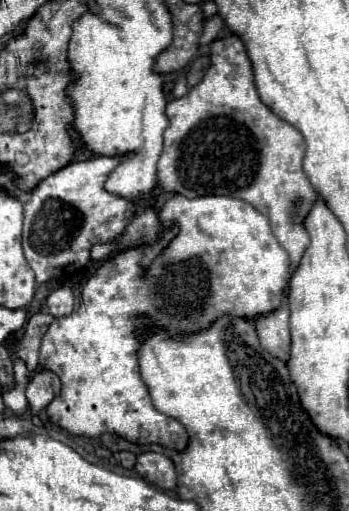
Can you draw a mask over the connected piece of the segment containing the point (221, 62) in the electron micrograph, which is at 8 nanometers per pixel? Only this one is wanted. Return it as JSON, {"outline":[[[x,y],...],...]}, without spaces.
{"outline":[[[236,35],[216,39],[212,43],[210,57],[212,57],[212,65],[206,71],[204,79],[196,87],[192,87],[186,97],[172,99],[168,103],[166,115],[170,119],[170,125],[164,131],[164,151],[158,161],[158,187],[154,195],[160,195],[162,191],[170,191],[170,193],[182,193],[186,197],[228,195],[248,201],[254,209],[258,209],[270,219],[272,233],[286,249],[290,257],[290,273],[294,273],[294,269],[298,269],[298,261],[302,259],[302,253],[306,251],[306,245],[310,245],[310,235],[306,233],[304,219],[318,197],[308,177],[302,171],[302,159],[306,149],[304,139],[298,129],[276,117],[260,101],[254,85],[250,59],[246,55],[242,41]]]}

